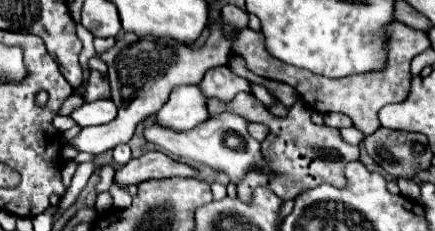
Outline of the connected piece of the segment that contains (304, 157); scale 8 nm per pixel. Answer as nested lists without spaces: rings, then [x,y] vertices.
[[[238,94],[230,104],[220,104],[218,100],[210,100],[208,104],[210,114],[220,114],[220,112],[234,112],[244,116],[250,122],[260,122],[266,124],[270,128],[268,138],[262,142],[260,150],[262,156],[270,168],[270,174],[260,172],[258,168],[252,168],[248,172],[248,176],[244,176],[244,180],[238,184],[238,198],[244,202],[252,200],[252,192],[256,186],[272,186],[275,194],[282,200],[292,200],[298,196],[298,192],[316,188],[320,182],[330,182],[336,186],[344,186],[344,166],[352,160],[358,160],[358,146],[352,146],[348,142],[342,140],[338,130],[332,130],[328,126],[318,126],[310,120],[312,110],[298,100],[286,118],[276,118],[268,112],[268,108],[264,108],[256,96],[250,94]]]

